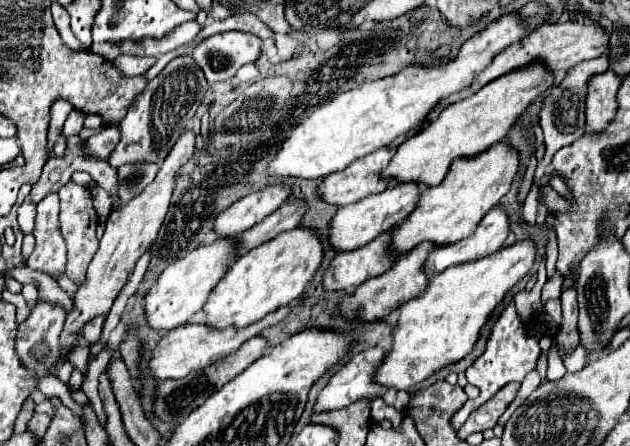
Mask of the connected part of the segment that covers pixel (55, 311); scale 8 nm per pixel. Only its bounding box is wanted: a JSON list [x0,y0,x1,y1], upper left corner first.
[16,301,62,375]

